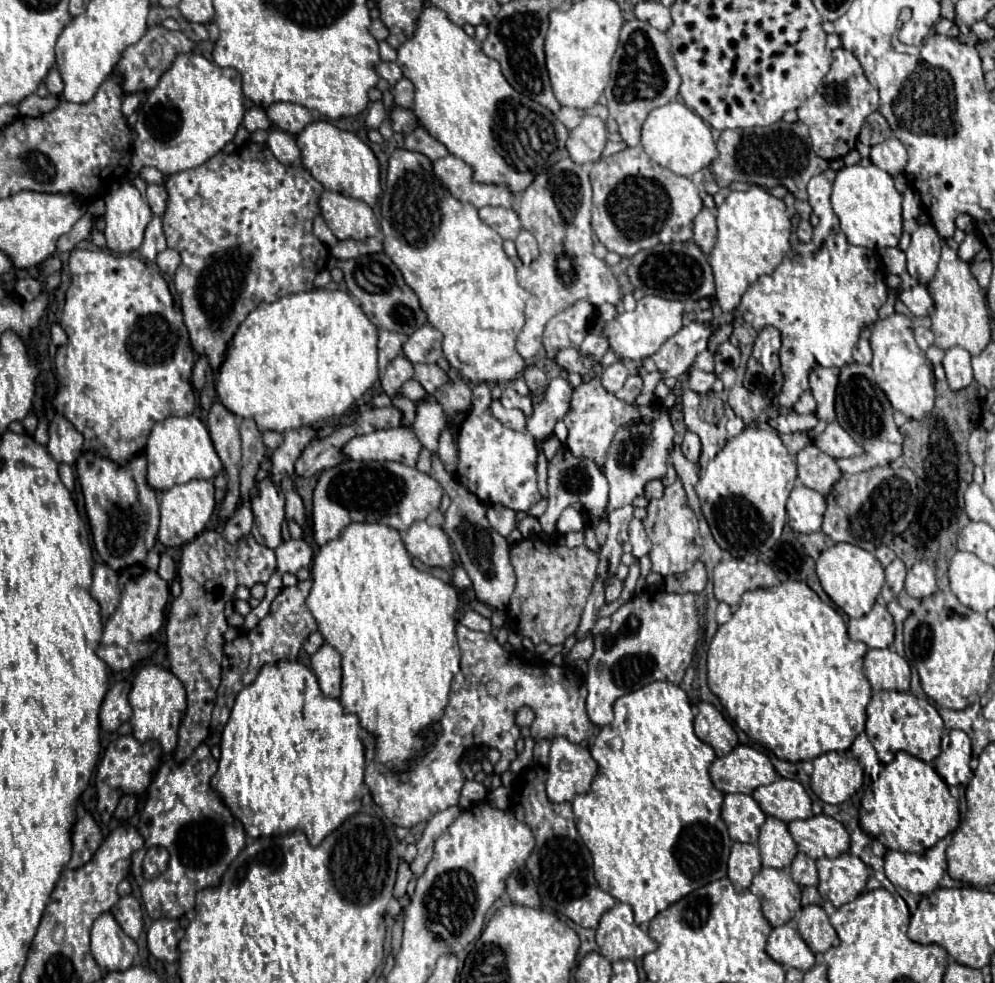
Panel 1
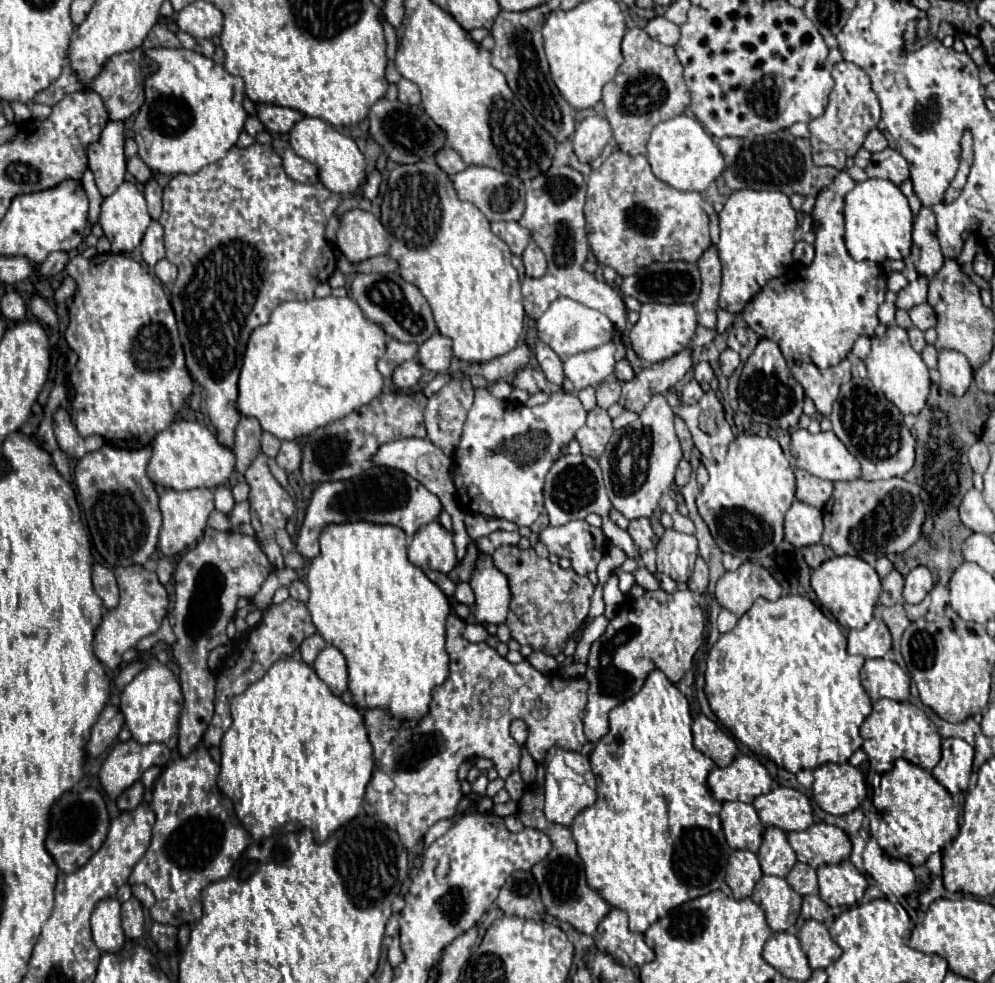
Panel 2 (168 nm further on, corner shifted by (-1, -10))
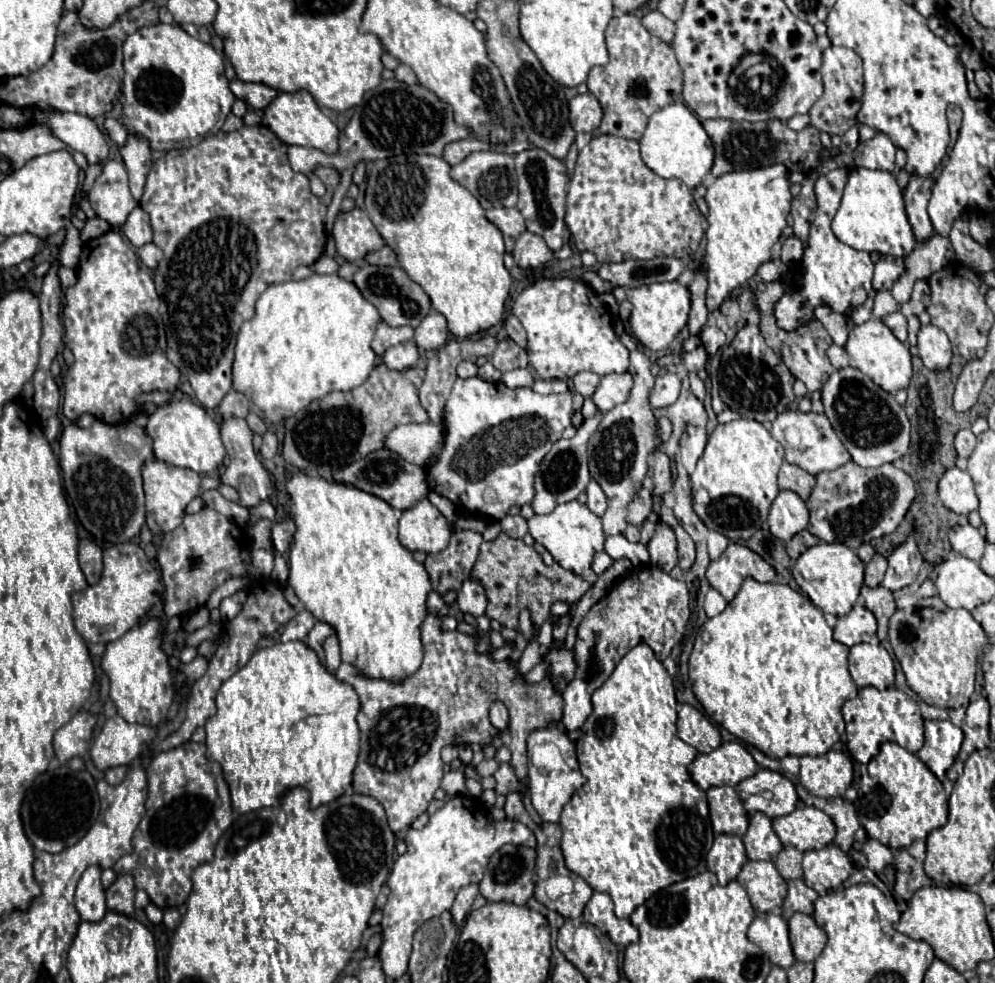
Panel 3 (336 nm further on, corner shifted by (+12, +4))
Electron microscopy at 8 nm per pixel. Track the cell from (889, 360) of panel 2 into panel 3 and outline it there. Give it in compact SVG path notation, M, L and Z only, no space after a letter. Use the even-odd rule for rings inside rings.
M869 319L863 325L853 325L853 329L849 331L849 341L845 343L845 349L849 353L849 357L853 359L855 367L865 373L867 377L871 377L871 381L875 385L879 385L881 389L885 389L887 393L895 395L899 389L907 387L911 381L911 355L909 355L909 347L905 347L889 329L887 325L883 325L883 321L879 319Z

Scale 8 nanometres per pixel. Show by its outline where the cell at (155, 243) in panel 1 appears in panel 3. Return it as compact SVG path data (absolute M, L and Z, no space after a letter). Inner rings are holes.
M135 207L135 209L129 213L129 217L127 217L125 225L123 225L123 235L125 235L135 247L141 247L141 245L145 245L145 243L151 243L153 233L151 233L149 217L147 217L147 213L145 213L141 207Z

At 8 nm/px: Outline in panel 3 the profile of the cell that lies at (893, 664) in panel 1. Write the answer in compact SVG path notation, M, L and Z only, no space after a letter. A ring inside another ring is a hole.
M859 643L859 645L853 645L851 651L849 651L849 673L851 673L853 681L857 683L857 687L871 685L871 687L877 687L877 689L887 689L895 681L893 659L885 651L885 647L881 647L879 643Z

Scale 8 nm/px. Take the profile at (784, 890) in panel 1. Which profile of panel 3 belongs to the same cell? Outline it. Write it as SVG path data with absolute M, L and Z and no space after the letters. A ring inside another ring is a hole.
M747 861L737 875L737 881L745 887L751 905L759 913L769 913L771 909L781 907L787 895L787 881L771 861Z

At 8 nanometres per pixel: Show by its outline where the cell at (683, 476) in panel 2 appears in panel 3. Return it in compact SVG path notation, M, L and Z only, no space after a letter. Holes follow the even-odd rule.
M655 453L655 467L653 467L653 511L659 513L663 495L671 491L671 461L665 453Z

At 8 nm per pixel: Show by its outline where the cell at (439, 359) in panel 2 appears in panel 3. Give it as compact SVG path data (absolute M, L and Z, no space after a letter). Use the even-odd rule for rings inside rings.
M431 311L415 329L415 343L419 345L419 349L439 349L447 343L447 339L447 319L437 311Z

